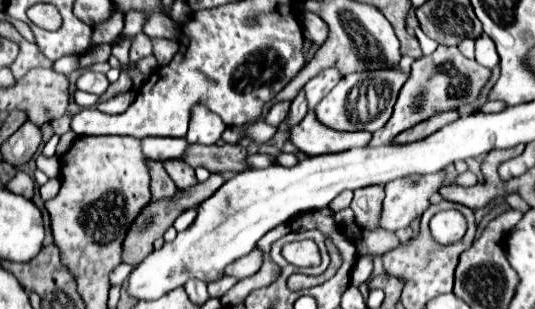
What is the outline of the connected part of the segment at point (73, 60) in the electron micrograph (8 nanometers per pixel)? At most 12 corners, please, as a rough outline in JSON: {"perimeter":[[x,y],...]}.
{"perimeter":[[64,56],[53,69],[65,75],[78,70],[78,56]]}

